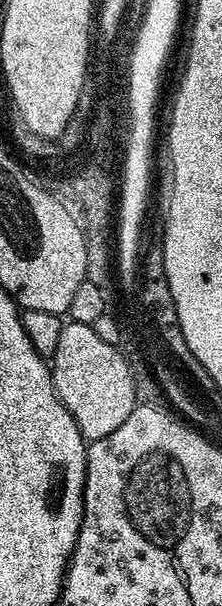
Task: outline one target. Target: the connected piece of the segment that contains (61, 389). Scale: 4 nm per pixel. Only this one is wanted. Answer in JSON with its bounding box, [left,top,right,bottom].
[51,321,137,442]

